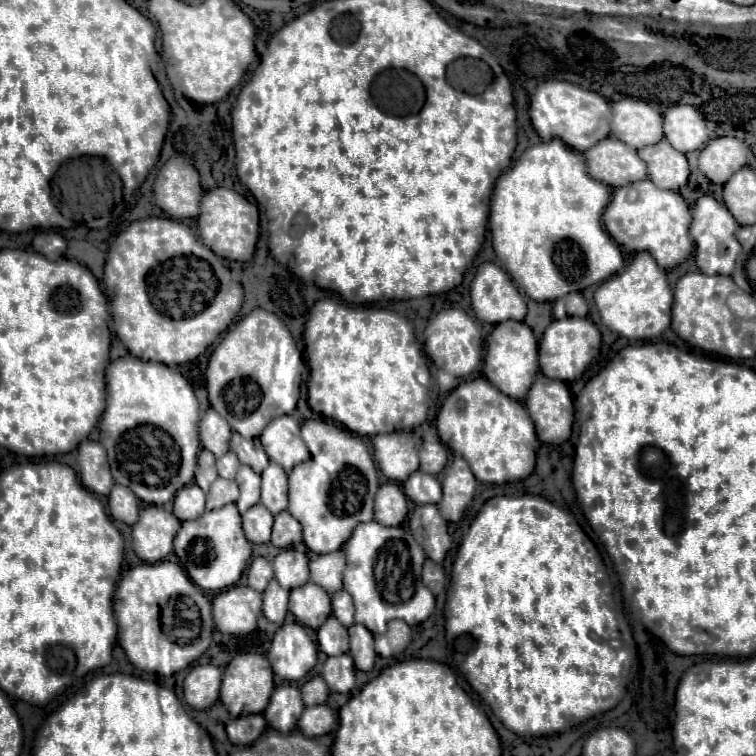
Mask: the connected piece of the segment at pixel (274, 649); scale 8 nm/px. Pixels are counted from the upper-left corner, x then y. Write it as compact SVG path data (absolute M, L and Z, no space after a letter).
M286 623L276 631L267 658L280 679L298 681L316 665L318 651L302 625Z

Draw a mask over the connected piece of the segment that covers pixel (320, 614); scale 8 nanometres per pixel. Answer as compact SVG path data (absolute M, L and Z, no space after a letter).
M310 581L304 587L290 591L290 611L302 625L318 629L332 613L330 595L320 585Z

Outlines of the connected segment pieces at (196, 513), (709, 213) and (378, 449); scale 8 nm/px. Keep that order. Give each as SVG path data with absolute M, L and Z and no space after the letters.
M188 483L176 493L174 515L180 521L198 519L204 511L206 511L206 507L204 507L204 491L200 491L200 487L196 487L196 483Z
M702 195L694 207L694 221L690 225L690 235L696 243L696 265L702 273L708 275L732 275L736 257L740 253L740 243L736 241L734 233L738 231L736 219L730 215L730 211L718 203L710 195Z
M410 431L386 433L372 438L372 453L377 467L388 479L404 483L418 469L416 443Z

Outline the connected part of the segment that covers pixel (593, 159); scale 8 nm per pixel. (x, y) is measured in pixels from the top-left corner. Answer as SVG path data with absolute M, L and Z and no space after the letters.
M606 137L584 153L588 173L592 179L610 187L624 187L646 177L646 163L638 157L636 149L628 147L616 137Z

